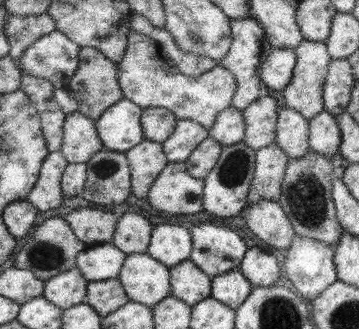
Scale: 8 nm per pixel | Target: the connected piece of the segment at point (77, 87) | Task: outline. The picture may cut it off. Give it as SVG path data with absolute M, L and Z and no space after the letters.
M83 47L80 52L80 65L68 85L68 90L79 100L79 112L97 120L109 108L125 97L119 84L119 64L108 59L104 52L95 47Z

